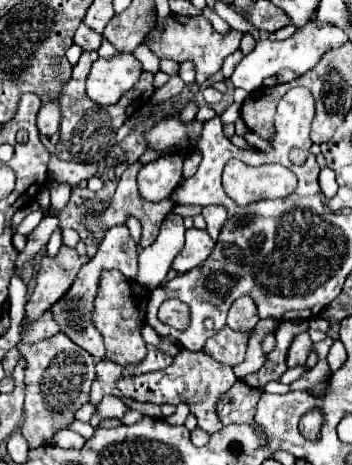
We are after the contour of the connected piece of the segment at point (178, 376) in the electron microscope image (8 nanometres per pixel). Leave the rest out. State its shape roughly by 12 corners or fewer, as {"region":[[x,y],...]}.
{"region":[[180,350],[152,374],[128,376],[126,398],[190,406],[214,434],[218,398],[236,382],[230,366]]}

